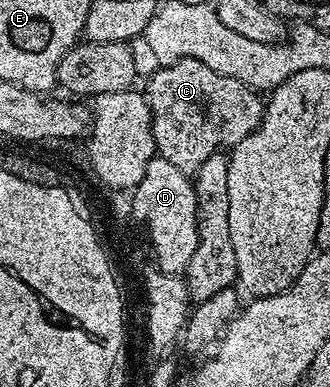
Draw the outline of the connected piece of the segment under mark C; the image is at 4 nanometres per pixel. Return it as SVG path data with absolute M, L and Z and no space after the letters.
M180 59L174 63L166 63L156 68L158 71L143 87L145 100L149 102L151 129L153 140L157 146L156 154L162 159L171 161L175 169L186 173L196 173L207 157L218 154L222 149L232 149L236 143L243 141L261 124L263 99L252 87L241 83L235 77L227 77L223 73L215 73L215 69L207 69L203 61Z

